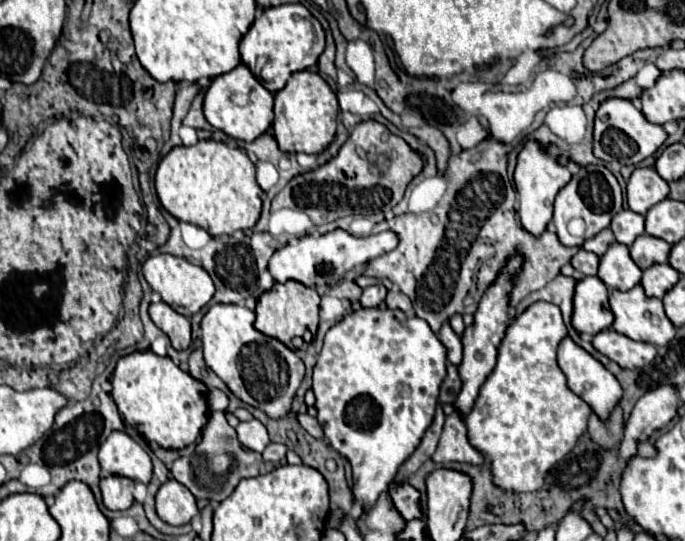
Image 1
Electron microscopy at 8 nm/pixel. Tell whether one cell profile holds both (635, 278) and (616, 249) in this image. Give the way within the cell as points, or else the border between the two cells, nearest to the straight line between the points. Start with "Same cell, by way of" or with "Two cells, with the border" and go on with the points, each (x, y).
Same cell, by way of (624, 265)

